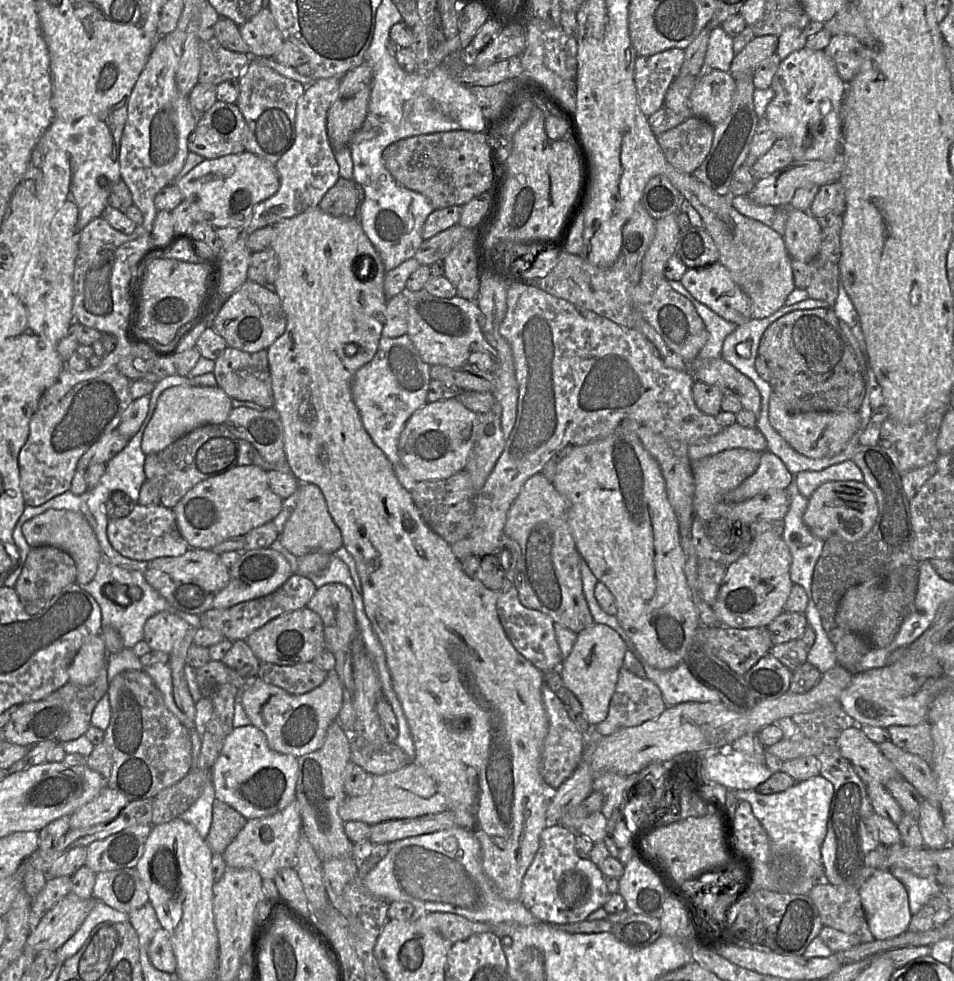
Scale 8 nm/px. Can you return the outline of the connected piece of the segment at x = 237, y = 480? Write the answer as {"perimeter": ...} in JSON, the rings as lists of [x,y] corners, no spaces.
{"perimeter":[[[237,465],[231,470],[194,485],[172,509],[181,536],[190,548],[211,549],[252,529],[273,521],[281,512],[283,499],[269,485],[268,472],[251,465]]]}

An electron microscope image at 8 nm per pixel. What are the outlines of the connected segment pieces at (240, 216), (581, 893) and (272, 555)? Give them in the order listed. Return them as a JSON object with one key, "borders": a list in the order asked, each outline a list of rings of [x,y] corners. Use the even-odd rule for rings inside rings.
{"borders":[[[[249,152],[204,159],[178,183],[182,198],[191,204],[194,222],[206,222],[215,228],[247,227],[253,208],[273,196],[279,189],[279,173],[272,163]]],[[[560,823],[548,825],[540,835],[537,853],[527,869],[520,900],[540,922],[571,924],[582,922],[588,915],[604,907],[609,892],[603,874],[591,859],[581,858],[575,850],[576,833]]],[[[268,548],[242,551],[238,561],[229,569],[229,582],[213,599],[212,608],[226,609],[241,602],[271,594],[292,575],[289,562],[278,551]]]]}

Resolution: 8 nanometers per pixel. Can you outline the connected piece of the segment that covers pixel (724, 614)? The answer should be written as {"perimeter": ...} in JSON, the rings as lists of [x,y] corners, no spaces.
{"perimeter":[[[771,531],[753,538],[748,550],[727,569],[713,605],[720,625],[752,628],[768,624],[784,611],[793,582],[790,577],[792,555],[781,535]]]}

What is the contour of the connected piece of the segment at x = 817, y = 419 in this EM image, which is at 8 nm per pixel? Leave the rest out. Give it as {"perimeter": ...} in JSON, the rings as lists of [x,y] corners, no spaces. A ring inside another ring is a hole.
{"perimeter":[[[772,391],[768,416],[774,430],[797,452],[813,458],[832,457],[840,453],[860,424],[859,412],[792,413]]]}

